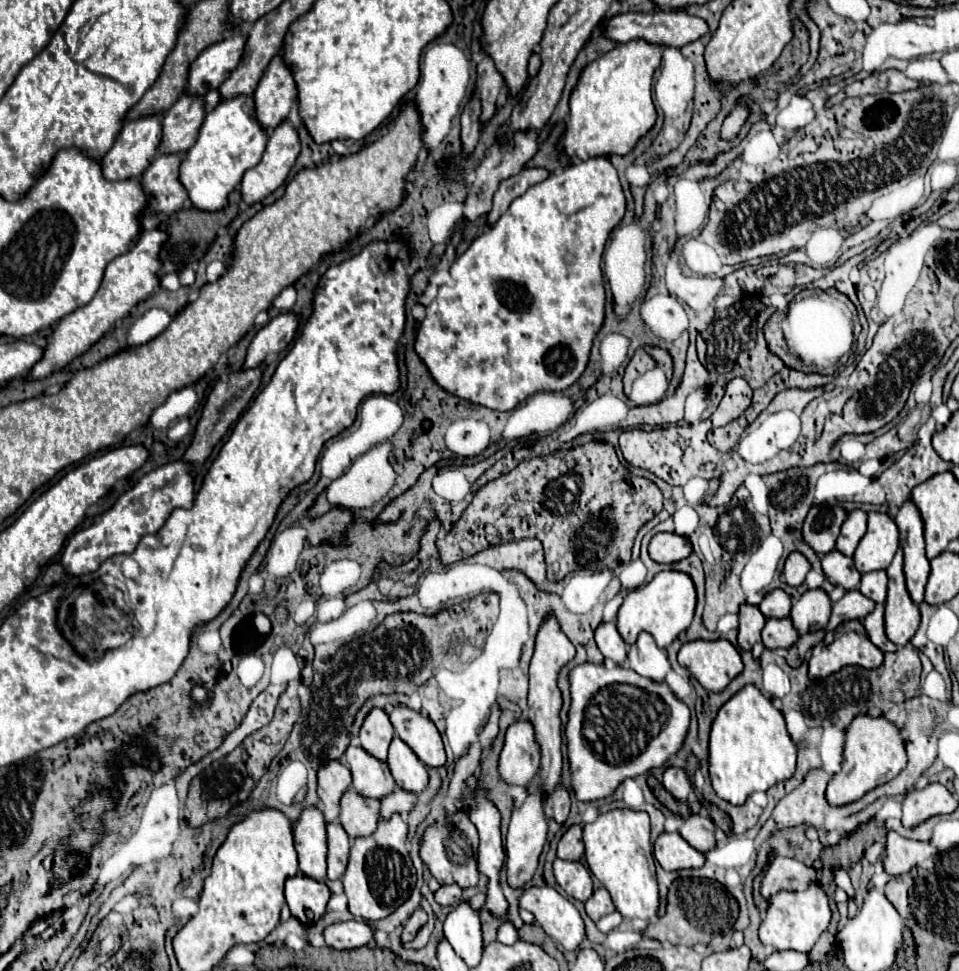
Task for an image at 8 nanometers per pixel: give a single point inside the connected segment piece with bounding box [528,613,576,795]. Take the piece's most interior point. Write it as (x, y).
(553, 650)

